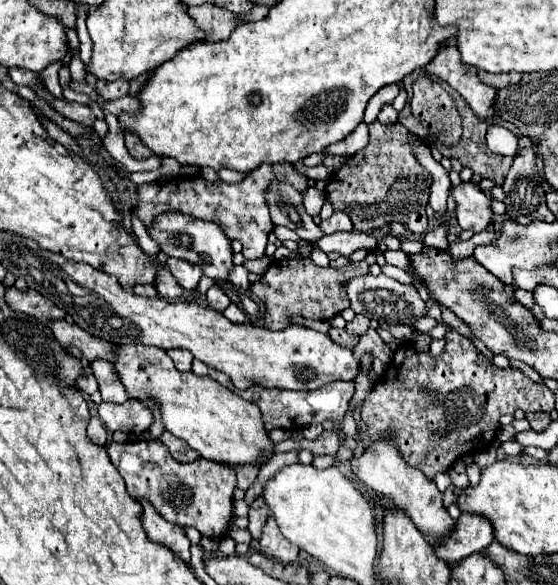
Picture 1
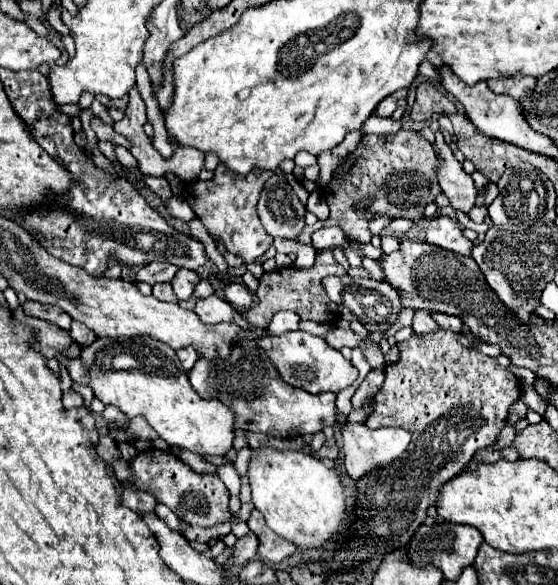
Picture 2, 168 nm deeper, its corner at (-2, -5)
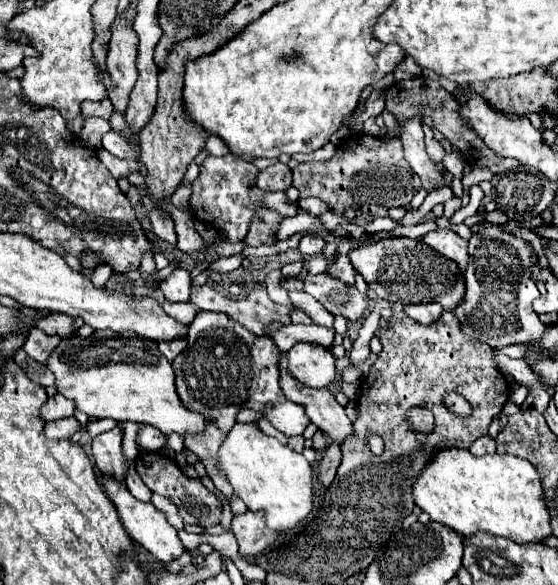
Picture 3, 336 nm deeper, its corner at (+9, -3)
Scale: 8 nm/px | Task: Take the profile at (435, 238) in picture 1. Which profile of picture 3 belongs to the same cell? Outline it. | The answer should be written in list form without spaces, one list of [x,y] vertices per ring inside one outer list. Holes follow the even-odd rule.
[[[437,228],[429,234],[423,236],[423,242],[429,244],[431,248],[435,248],[437,252],[441,252],[443,256],[451,258],[453,262],[459,264],[461,270],[465,270],[469,254],[467,254],[467,240],[459,238],[459,234],[455,234],[453,230],[447,228]]]

